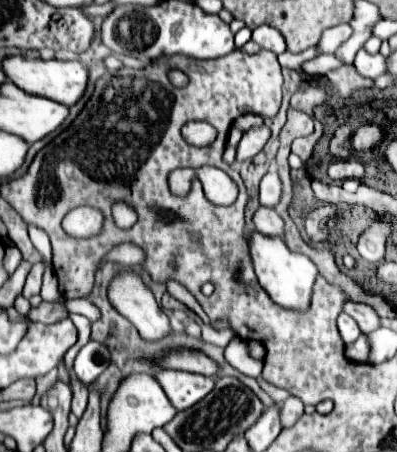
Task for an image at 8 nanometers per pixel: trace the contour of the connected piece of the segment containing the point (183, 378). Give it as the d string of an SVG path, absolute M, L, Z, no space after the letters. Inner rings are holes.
M159 370L155 378L177 410L191 408L193 404L203 400L215 386L213 378L179 370Z

